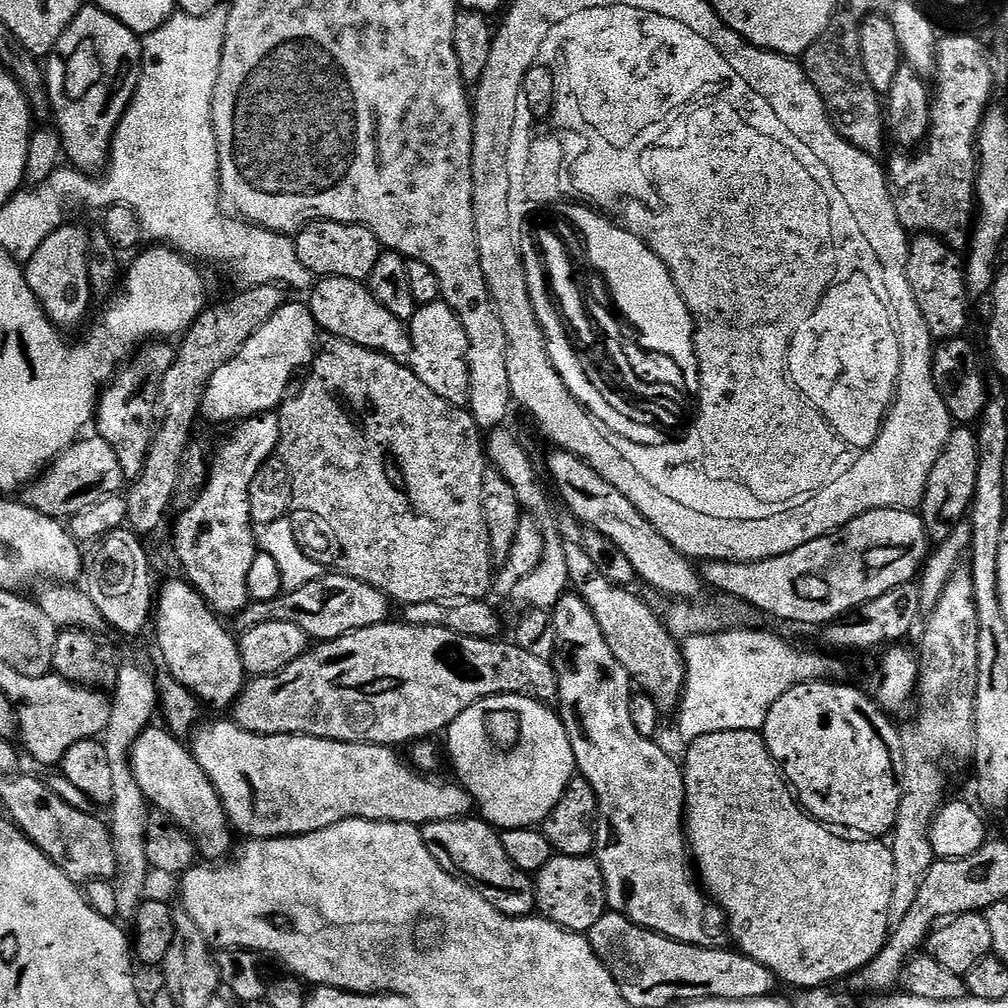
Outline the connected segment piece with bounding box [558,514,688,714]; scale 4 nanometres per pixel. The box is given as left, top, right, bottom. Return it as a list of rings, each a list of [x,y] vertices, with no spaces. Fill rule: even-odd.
[[[565,514],[558,521],[560,540],[566,550],[566,566],[570,569],[570,584],[573,589],[590,606],[594,618],[598,618],[598,626],[602,626],[602,634],[614,650],[614,658],[622,662],[622,666],[632,677],[632,683],[643,695],[649,696],[658,706],[661,714],[675,713],[684,697],[686,682],[686,666],[684,653],[677,637],[673,636],[667,623],[643,600],[635,596],[628,588],[619,588],[610,578],[605,578],[593,559],[586,552],[584,537],[586,529],[572,514]]]

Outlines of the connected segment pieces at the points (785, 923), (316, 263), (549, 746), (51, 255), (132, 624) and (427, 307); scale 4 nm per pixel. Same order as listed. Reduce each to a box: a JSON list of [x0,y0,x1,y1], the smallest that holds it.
[[682,730,894,990],[294,220,382,281],[446,696,578,830],[23,222,92,330],[86,530,154,636],[407,302,470,405]]

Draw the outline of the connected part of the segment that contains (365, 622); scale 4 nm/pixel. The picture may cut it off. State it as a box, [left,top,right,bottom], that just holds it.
[235,574,390,642]

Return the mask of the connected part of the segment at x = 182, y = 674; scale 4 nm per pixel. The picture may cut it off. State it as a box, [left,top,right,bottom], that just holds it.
[156,579,246,709]

